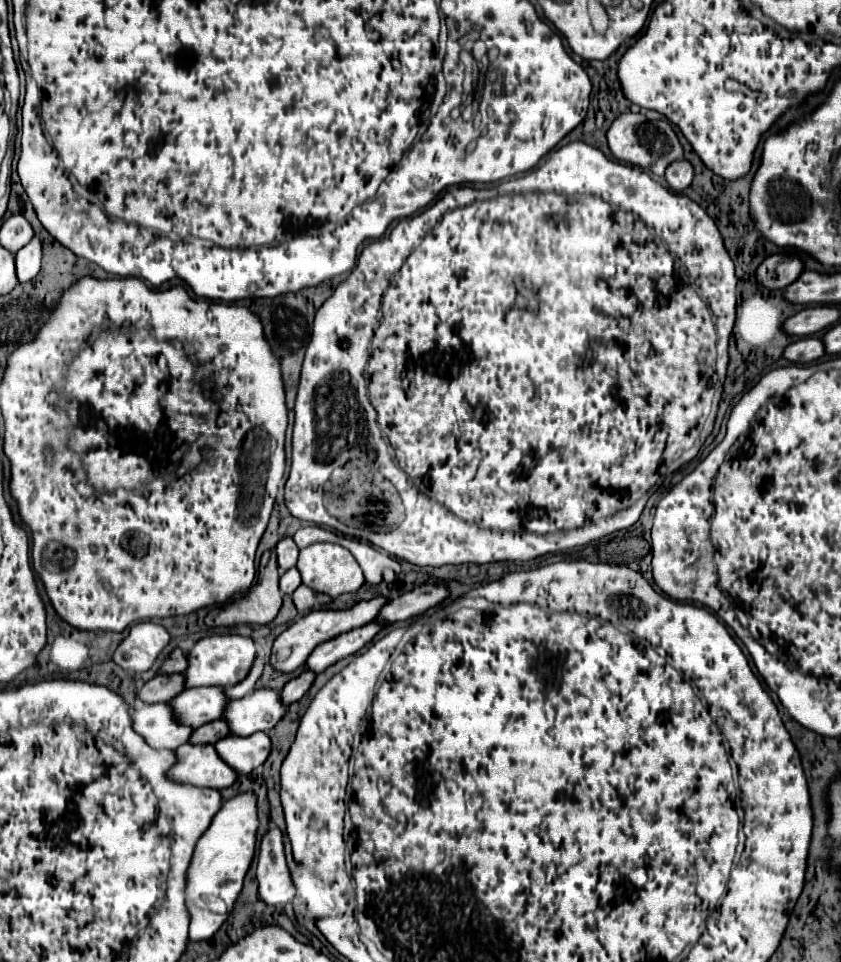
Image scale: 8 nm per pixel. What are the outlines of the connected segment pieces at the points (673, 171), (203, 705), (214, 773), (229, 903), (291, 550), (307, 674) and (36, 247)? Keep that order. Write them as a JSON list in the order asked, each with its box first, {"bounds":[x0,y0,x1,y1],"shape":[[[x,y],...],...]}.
[{"bounds":[666,159,694,193],"shape":[[[686,159],[674,161],[666,169],[666,181],[668,181],[670,189],[674,189],[676,193],[682,193],[692,183],[692,177],[694,177],[694,169]]]},{"bounds":[174,687,230,729],"shape":[[[198,687],[198,689],[186,689],[182,691],[174,701],[174,713],[176,717],[194,729],[216,721],[222,717],[226,705],[230,699],[226,697],[224,687]]]},{"bounds":[170,743,238,789],"shape":[[[186,743],[178,747],[176,753],[178,763],[170,769],[170,777],[180,783],[224,789],[238,779],[238,773],[218,757],[214,745]]]},{"bounds":[186,791,260,941],"shape":[[[250,791],[224,801],[220,811],[214,815],[208,831],[200,837],[192,857],[186,885],[186,905],[192,915],[190,921],[192,941],[210,939],[232,913],[234,903],[242,891],[244,877],[256,853],[258,827],[260,827],[258,797]]]},{"bounds":[276,537,298,571],"shape":[[[284,537],[278,545],[276,545],[276,551],[278,551],[278,567],[282,571],[288,571],[290,567],[296,565],[296,559],[298,559],[298,547],[294,543],[292,537]]]},{"bounds":[282,669,316,705],"shape":[[[304,669],[298,677],[294,677],[294,679],[290,679],[286,683],[286,687],[282,689],[282,701],[286,705],[298,701],[310,689],[310,685],[314,683],[314,679],[316,679],[316,673],[312,673],[310,669]]]},{"bounds":[16,235,42,283],"shape":[[[34,235],[30,243],[26,243],[18,253],[16,253],[16,271],[18,271],[18,281],[26,283],[34,279],[40,271],[40,259],[42,259],[42,241]]]}]

